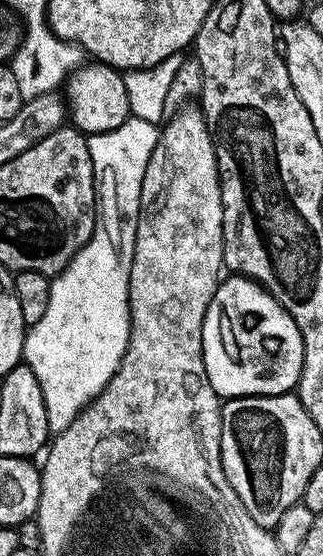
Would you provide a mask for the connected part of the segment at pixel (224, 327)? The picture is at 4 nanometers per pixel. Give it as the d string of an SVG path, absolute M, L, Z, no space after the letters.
M226 277L212 296L202 329L204 368L212 388L222 400L291 393L304 364L304 340L296 320L257 282Z

